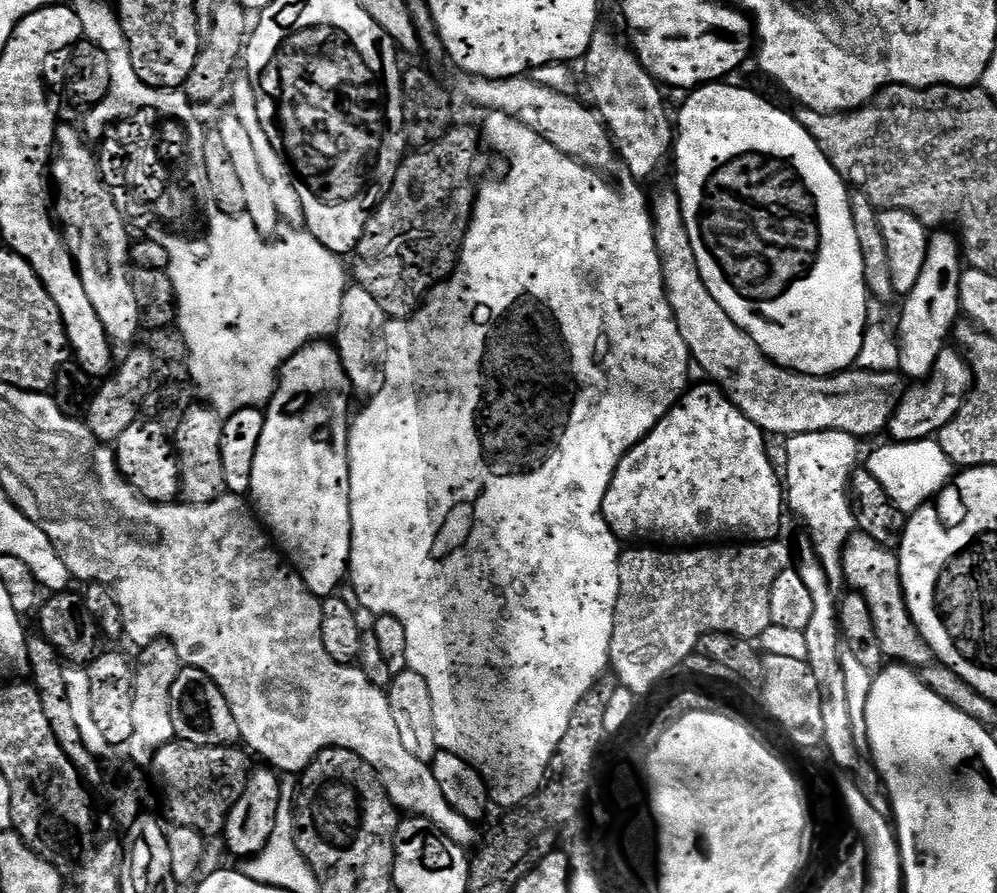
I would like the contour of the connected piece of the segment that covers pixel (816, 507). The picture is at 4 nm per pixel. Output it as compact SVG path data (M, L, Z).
M815 432L787 437L786 504L804 519L829 580L844 580L844 548L858 528L858 512L850 499L852 474L862 460L861 441L844 432Z

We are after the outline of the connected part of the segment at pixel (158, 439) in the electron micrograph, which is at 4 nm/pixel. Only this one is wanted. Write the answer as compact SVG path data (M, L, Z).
M141 418L136 420L122 433L114 445L116 461L124 476L131 482L139 492L148 500L156 504L173 503L180 496L180 457L176 454L176 446L173 437L160 425L161 421L156 418Z

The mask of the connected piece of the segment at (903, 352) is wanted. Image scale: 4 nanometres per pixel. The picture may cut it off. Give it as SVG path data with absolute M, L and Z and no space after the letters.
M936 230L928 237L928 249L926 250L926 262L922 262L922 274L918 274L918 282L914 282L914 290L910 290L904 297L904 305L900 308L900 325L895 325L894 331L896 333L896 339L900 341L900 367L899 371L903 373L905 377L909 376L909 381L919 382L925 379L931 374L933 368L936 366L936 359L938 354L949 343L950 337L953 335L954 329L961 319L962 309L960 306L960 279L962 274L966 271L966 261L962 255L962 245L960 243L960 237L955 231L952 230Z

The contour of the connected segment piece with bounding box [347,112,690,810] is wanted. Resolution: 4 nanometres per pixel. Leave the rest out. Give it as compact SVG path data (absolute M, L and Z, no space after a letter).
M489 112L489 113L487 113L487 115L485 115L485 116L484 116L484 117L483 117L483 118L484 118L484 119L485 119L485 120L484 120L484 132L483 132L483 128L482 128L482 136L483 136L483 139L484 139L484 140L485 140L485 141L486 141L486 144L487 144L487 147L488 147L488 144L489 144L489 146L490 146L490 147L492 147L492 148L493 148L493 150L494 150L494 151L496 151L496 152L501 152L501 154L502 154L502 155L504 155L504 156L505 156L505 158L506 158L506 159L508 159L508 173L506 173L506 174L505 174L505 176L504 176L504 177L502 177L502 178L501 178L501 180L488 180L488 181L486 181L486 182L485 182L485 184L484 184L484 181L483 181L483 183L481 183L481 184L480 184L480 185L479 185L479 188L478 188L478 191L477 191L477 193L476 193L476 204L475 204L475 206L474 206L474 207L473 207L473 208L472 208L472 221L471 221L471 222L469 222L469 223L468 223L468 233L467 233L467 234L466 234L466 238L465 238L465 239L464 239L464 244L463 244L463 245L462 245L462 247L460 247L460 258L459 258L459 260L457 260L457 261L456 261L456 269L455 269L455 270L453 270L453 272L452 272L452 275L451 275L451 276L449 276L449 277L448 277L448 279L447 279L447 280L445 280L445 281L443 281L443 282L441 282L441 283L439 283L439 284L437 284L437 285L436 285L436 287L435 287L435 288L433 288L433 289L432 289L432 291L431 291L431 292L429 292L429 293L428 293L428 295L427 295L427 297L426 297L426 299L425 299L425 300L424 300L424 301L423 301L423 303L421 303L421 305L420 305L420 307L419 307L419 308L417 308L417 309L416 309L416 311L415 311L415 312L413 312L413 313L412 313L412 315L411 315L411 316L406 316L406 317L403 317L403 318L392 318L392 319L389 319L389 321L388 321L388 357L386 357L386 359L385 359L385 360L384 360L384 375L383 375L383 377L382 377L382 383L381 383L381 385L380 385L380 387L379 387L379 388L377 388L377 389L376 389L376 391L375 391L375 392L373 392L373 393L371 393L371 396L370 396L370 399L369 399L369 400L372 400L372 401L370 401L370 402L369 402L369 404L368 404L368 405L366 405L366 406L365 406L365 408L364 408L364 412L360 412L360 411L357 411L357 412L356 412L356 413L355 413L355 416L354 416L354 419L353 419L353 420L352 420L352 421L351 421L351 424L350 424L350 427L349 427L349 429L348 429L348 465L349 465L349 466L350 466L350 522L351 522L351 523L352 523L352 545L351 545L351 546L350 546L350 558L349 558L349 559L348 559L348 575L347 575L347 579L348 579L348 580L349 580L349 581L350 581L350 584L351 584L351 580L352 580L352 588L353 588L353 590L354 590L354 591L356 591L356 600L357 600L357 601L356 601L356 600L355 600L355 603L356 603L356 604L357 604L357 605L359 605L359 607L360 607L360 608L361 608L361 609L363 609L363 608L362 608L362 607L364 607L364 608L365 608L365 610L366 610L366 611L368 611L368 612L372 612L372 613L371 613L371 615L372 615L372 616L373 616L373 617L377 617L377 616L383 616L383 615L385 615L385 616L393 616L393 617L394 617L394 618L398 618L398 622L402 622L402 626L406 626L406 658L407 658L407 659L408 659L408 663L407 663L407 667L408 667L408 668L409 668L409 669L411 669L411 671L413 671L413 672L417 672L417 673L418 673L418 674L422 674L422 678L426 678L426 686L430 686L430 698L431 698L431 699L432 699L432 701L433 701L433 702L434 702L434 730L435 730L435 731L436 731L436 743L437 743L437 745L439 745L439 747L440 747L440 748L441 748L441 749L443 749L443 751L446 751L446 752L450 752L450 753L452 753L452 754L458 754L458 758L462 758L462 759L463 759L463 760L464 760L464 761L466 761L466 762L467 762L467 764L470 764L470 765L472 765L472 767L473 767L473 768L475 768L475 769L476 769L476 771L477 771L477 772L479 772L479 773L480 773L480 775L481 775L481 776L483 776L483 777L484 777L484 779L485 779L485 781L487 781L487 783L488 783L488 784L489 784L489 785L490 785L490 788L491 788L491 791L492 791L492 792L493 792L493 793L494 793L494 800L495 800L495 803L496 803L496 800L497 800L497 802L498 802L498 803L500 803L500 804L505 804L505 805L504 805L504 806L503 806L503 807L504 807L504 808L505 808L505 809L508 809L508 810L511 810L511 809L513 809L513 808L515 808L515 807L517 807L517 806L519 806L519 805L521 805L521 804L523 804L523 803L524 803L524 801L525 801L525 800L528 800L528 799L529 799L529 798L531 798L531 797L532 797L532 795L533 795L533 794L535 794L535 792L536 792L536 791L537 791L537 790L539 790L539 788L540 788L540 785L541 785L541 784L543 784L543 783L544 783L544 781L545 781L545 779L546 779L546 777L547 777L547 775L548 775L548 763L549 763L549 762L550 762L550 761L552 761L552 759L553 759L553 758L554 758L554 754L555 754L555 753L556 753L556 751L557 751L557 750L558 750L558 742L562 742L562 738L563 738L563 737L564 737L564 735L566 735L566 729L567 729L567 728L569 728L569 727L570 727L570 717L571 717L571 716L573 716L573 714L574 714L574 709L576 709L576 708L577 708L577 707L578 707L578 702L582 702L582 698L586 698L586 694L587 694L587 693L588 693L588 691L589 691L589 690L590 690L590 689L591 689L591 688L592 688L592 687L593 687L593 686L595 686L595 685L596 685L596 683L598 683L598 682L599 682L599 681L600 681L600 677L601 677L601 676L603 676L603 675L605 675L605 673L607 673L607 672L608 672L608 671L609 671L609 668L610 668L610 661L609 661L609 658L608 658L608 655L609 655L609 654L610 654L610 642L611 642L611 641L612 641L612 635L613 635L613 634L614 634L614 614L615 614L615 613L616 613L616 607L617 607L617 606L618 606L618 590L619 590L619 589L620 589L620 583L619 583L619 582L618 582L618 570L619 570L619 569L620 569L620 554L621 554L621 551L622 551L622 544L621 544L621 541L620 541L620 540L619 540L619 539L618 539L618 537L617 537L617 535L616 535L616 533L615 533L615 532L613 532L613 530L612 530L612 528L611 528L611 526L609 526L609 524L608 524L608 523L607 523L607 522L606 522L606 518L605 518L605 517L604 517L604 499L605 499L605 498L606 498L606 490L607 490L607 489L608 489L608 487L609 487L609 486L610 486L610 482L611 482L611 481L612 481L612 479L613 479L613 478L614 478L614 474L615 474L615 473L616 473L616 471L617 471L617 470L618 470L618 466L619 466L619 465L620 465L620 463L621 463L621 462L622 462L622 458L623 458L623 457L624 457L624 456L625 456L625 454L626 454L626 453L627 453L627 452L629 452L629 450L631 450L631 448L632 448L632 447L634 447L634 445L636 445L636 444L637 444L637 443L638 443L638 442L642 442L642 438L646 438L646 434L650 434L650 430L654 430L654 426L658 426L658 422L662 422L662 418L663 418L663 417L664 417L664 416L665 416L665 414L666 414L666 413L667 413L667 412L668 412L668 411L669 411L669 410L671 410L671 409L672 409L672 407L674 407L674 406L675 406L675 404L676 404L676 403L677 403L677 402L678 402L678 401L679 401L679 400L680 400L680 397L681 397L681 396L683 396L683 395L684 395L684 393L685 393L685 391L686 391L686 389L687 389L687 388L688 388L688 387L689 387L689 384L690 384L690 379L689 379L689 380L688 380L688 364L689 364L689 368L690 368L690 357L689 357L689 354L688 354L688 347L687 347L687 346L686 346L686 342L685 342L685 341L684 341L684 339L683 339L683 338L682 338L682 330L678 330L678 322L677 322L677 321L676 321L676 319L675 319L675 318L674 318L674 310L673 310L673 309L672 309L672 307L671 307L671 306L670 306L670 302L669 302L669 301L668 301L668 299L667 299L667 298L666 298L666 290L665 290L665 289L664 289L664 279L663 279L663 278L662 278L662 262L661 262L661 261L660 261L660 255L659 255L659 254L658 254L658 246L657 246L657 245L656 245L656 227L655 227L655 226L654 226L654 225L652 225L652 213L651 213L651 211L650 211L650 200L649 200L649 197L647 197L647 198L646 198L646 197L644 197L644 196L619 196L619 194L618 194L618 193L616 193L616 192L615 192L615 190L614 190L614 189L612 189L612 188L611 188L611 186L610 186L610 185L608 185L608 184L607 184L607 182L606 182L606 181L604 181L604 180L607 180L607 179L605 179L605 177L604 177L604 176L603 176L603 175L601 175L601 173L599 173L599 172L594 172L594 171L592 171L592 169L591 169L591 168L588 168L588 167L587 167L587 166L586 166L586 165L584 165L584 164L580 164L580 163L578 163L578 161L577 161L577 160L575 160L575 159L574 159L574 158L570 158L570 157L569 157L569 156L567 156L567 155L566 155L566 154L562 154L562 150L558 150L558 149L557 149L557 148L556 148L556 147L555 147L555 146L553 146L553 144L551 144L551 143L550 143L550 142L546 142L546 138L542 138L542 137L541 137L541 136L540 136L540 135L538 135L538 133L536 133L536 132L535 132L535 131L534 131L534 130L532 130L532 129L530 129L530 128L527 128L527 126L525 126L525 125L524 125L524 124L523 124L523 123L522 123L522 122L520 122L520 121L518 121L518 120L516 120L516 119L515 119L515 117L513 117L513 116L507 116L507 115L506 115L506 113L505 113L505 112Z

